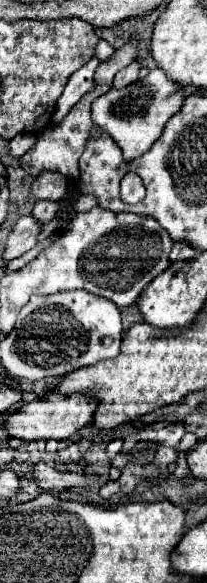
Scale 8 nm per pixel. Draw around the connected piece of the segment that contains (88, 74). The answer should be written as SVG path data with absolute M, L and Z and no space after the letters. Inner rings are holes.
M91 59L89 63L85 63L79 71L75 71L61 95L61 99L57 101L57 111L53 115L53 123L59 125L61 119L69 113L69 109L81 99L81 95L85 95L87 91L91 91L91 83L93 83L93 73L97 67L97 59Z

